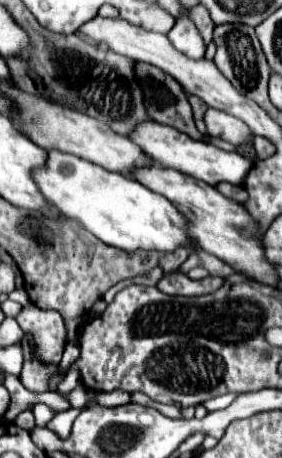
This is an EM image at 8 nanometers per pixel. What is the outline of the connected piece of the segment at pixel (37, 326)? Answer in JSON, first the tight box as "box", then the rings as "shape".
{"box":[16,304,68,364],"shape":[[[28,304],[22,308],[16,320],[24,332],[34,336],[42,362],[58,364],[62,360],[68,338],[64,318],[56,310],[42,310],[34,304]]]}

